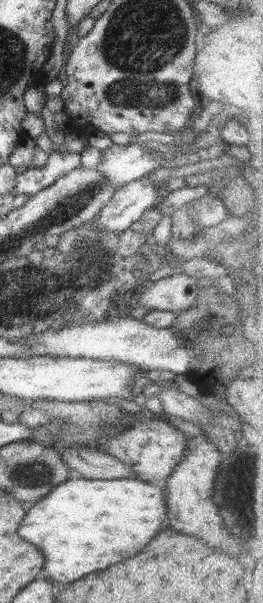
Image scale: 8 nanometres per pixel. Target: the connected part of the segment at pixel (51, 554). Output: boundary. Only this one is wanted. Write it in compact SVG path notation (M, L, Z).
M71 476L27 508L17 535L43 553L43 577L75 581L97 569L133 557L157 533L159 515L165 520L162 486L135 478L83 479Z

